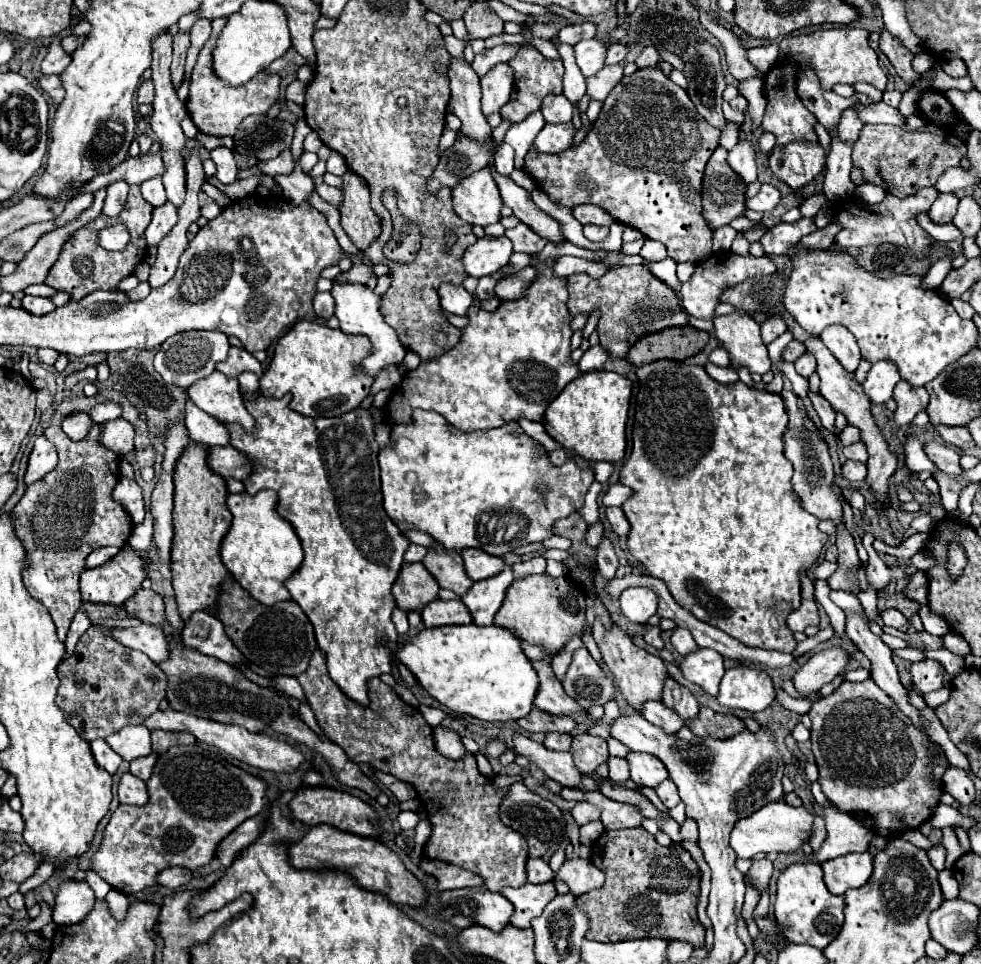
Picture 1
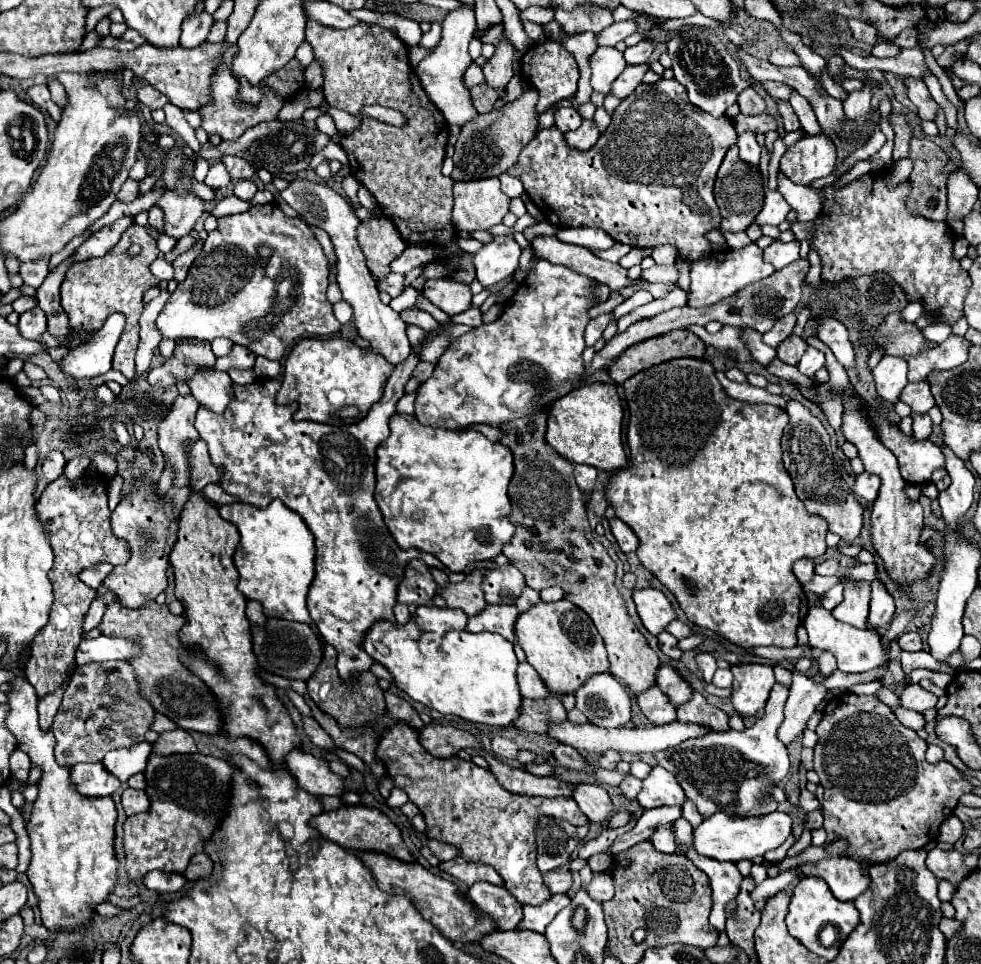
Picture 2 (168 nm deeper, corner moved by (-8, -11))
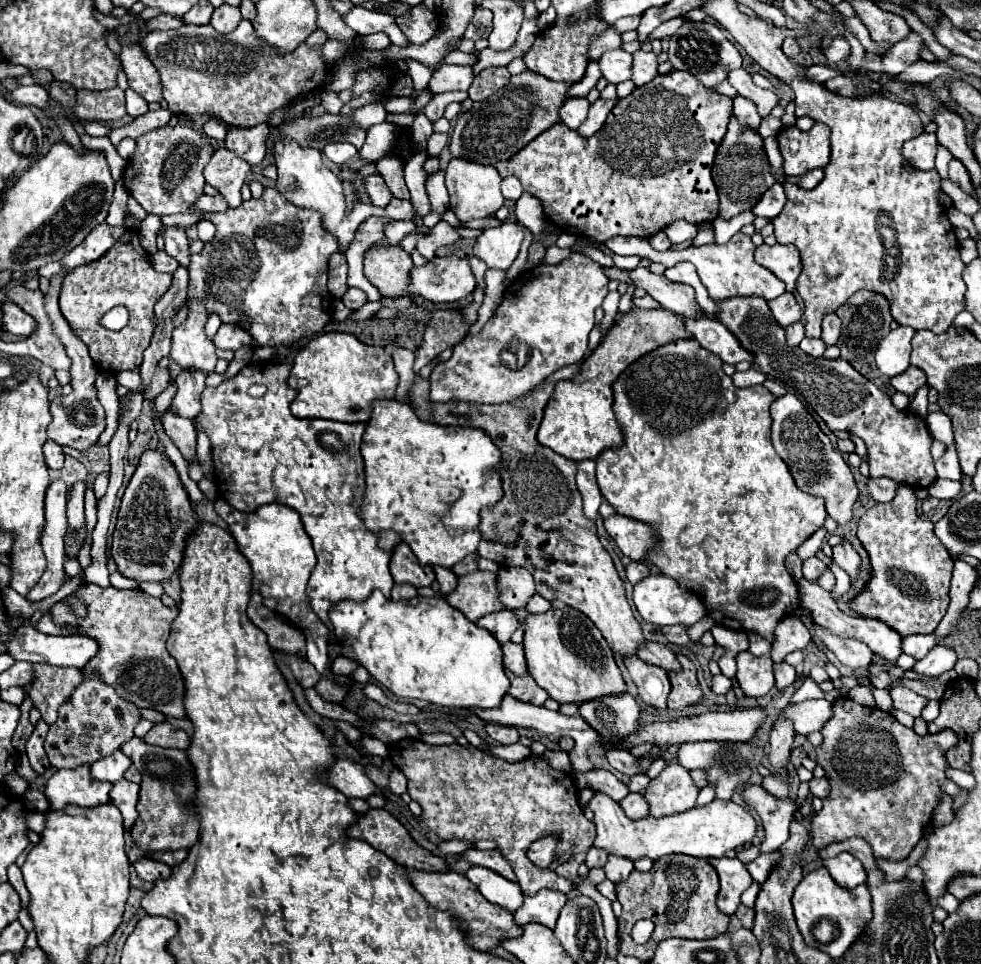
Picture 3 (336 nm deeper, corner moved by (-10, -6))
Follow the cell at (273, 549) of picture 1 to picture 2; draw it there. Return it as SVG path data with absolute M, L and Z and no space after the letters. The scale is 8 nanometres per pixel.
M272 501L266 509L260 509L260 507L254 507L248 503L222 505L220 515L226 521L234 523L242 537L236 547L236 553L234 553L234 565L240 573L238 589L248 599L262 603L266 617L282 617L282 619L312 625L312 619L310 619L310 613L306 607L306 597L308 597L310 583L314 579L314 537L312 537L310 529L306 527L306 523L302 521L302 517L296 515L296 511L288 509L282 501Z

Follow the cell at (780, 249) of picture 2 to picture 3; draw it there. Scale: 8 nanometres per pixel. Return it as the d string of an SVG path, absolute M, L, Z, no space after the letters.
M762 244L756 248L756 262L768 268L774 276L778 276L786 284L788 292L794 292L796 278L802 272L800 254L794 244Z

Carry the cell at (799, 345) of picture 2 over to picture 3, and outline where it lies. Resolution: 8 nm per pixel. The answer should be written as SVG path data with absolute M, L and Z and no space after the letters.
M794 322L792 326L786 326L786 338L790 346L798 346L804 338L804 322Z

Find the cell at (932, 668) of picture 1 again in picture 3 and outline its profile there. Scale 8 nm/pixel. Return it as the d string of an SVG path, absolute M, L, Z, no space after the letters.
M894 686L894 688L890 690L890 696L892 696L892 706L894 706L896 710L908 712L908 714L912 714L914 718L920 716L922 708L924 708L926 702L928 702L926 698L918 696L916 692L908 690L906 686Z

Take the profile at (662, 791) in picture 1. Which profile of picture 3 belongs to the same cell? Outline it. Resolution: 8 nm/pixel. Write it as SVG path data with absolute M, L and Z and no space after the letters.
M590 848L588 850L588 854L586 854L586 866L588 868L596 868L596 866L604 866L606 864L606 860L608 860L608 854L604 852L604 850L598 850L598 848Z

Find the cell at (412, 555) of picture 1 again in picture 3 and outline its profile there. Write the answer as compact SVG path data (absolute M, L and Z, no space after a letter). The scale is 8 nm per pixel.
M436 566L434 572L436 572L436 580L438 580L438 584L440 584L440 592L442 592L444 596L448 596L448 594L456 588L456 584L458 584L456 574L454 574L452 570L448 570L448 568L442 568L442 566Z

